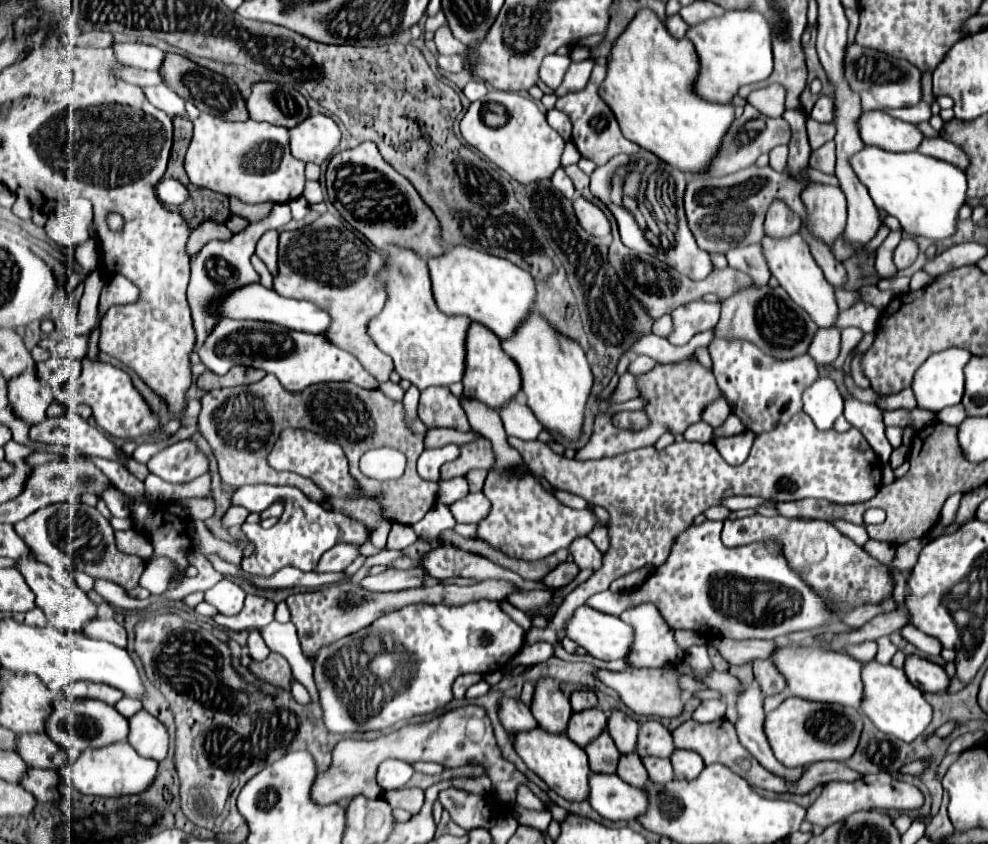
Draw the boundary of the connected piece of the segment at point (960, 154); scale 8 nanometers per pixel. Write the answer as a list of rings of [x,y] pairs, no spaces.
[[[943,137],[925,139],[917,151],[923,153],[923,155],[929,155],[929,157],[935,157],[935,159],[941,159],[941,161],[947,161],[947,163],[953,163],[955,167],[959,167],[959,169],[963,169],[963,171],[965,171],[965,169],[969,167],[969,163],[971,163],[969,155],[967,155],[961,147],[957,147],[955,143],[945,141]]]

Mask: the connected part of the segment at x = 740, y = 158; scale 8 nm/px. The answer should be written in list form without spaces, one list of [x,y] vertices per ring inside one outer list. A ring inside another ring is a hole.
[[[745,105],[743,115],[733,121],[729,133],[725,135],[725,143],[721,145],[721,153],[713,161],[713,167],[709,169],[709,175],[711,177],[721,177],[721,175],[745,169],[745,167],[753,165],[759,155],[769,153],[773,147],[787,145],[789,139],[791,139],[791,131],[789,131],[789,125],[785,123],[785,119],[767,117],[767,115],[759,113],[753,105]]]

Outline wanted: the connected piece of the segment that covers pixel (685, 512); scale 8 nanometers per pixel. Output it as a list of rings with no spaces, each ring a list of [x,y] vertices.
[[[797,413],[789,423],[777,427],[775,431],[761,433],[757,437],[757,441],[753,443],[753,449],[751,449],[751,455],[747,457],[747,461],[737,467],[727,465],[713,443],[683,441],[683,443],[673,443],[671,447],[665,447],[663,451],[657,451],[655,447],[643,447],[637,451],[627,451],[625,455],[597,459],[597,461],[581,461],[581,463],[573,461],[573,459],[565,459],[563,455],[555,455],[547,447],[547,443],[541,443],[539,439],[523,441],[517,437],[509,437],[509,443],[521,453],[521,457],[529,465],[529,469],[533,473],[545,477],[553,485],[553,489],[575,493],[575,495],[587,499],[589,505],[601,505],[613,517],[609,523],[611,549],[603,557],[603,567],[599,571],[595,571],[575,591],[571,591],[551,619],[551,625],[559,637],[563,637],[563,633],[565,633],[565,623],[569,621],[569,615],[573,615],[573,611],[577,607],[581,607],[591,595],[609,589],[609,585],[615,579],[619,579],[631,571],[637,571],[643,565],[655,565],[655,567],[663,565],[671,553],[671,547],[673,547],[677,535],[681,535],[681,531],[685,531],[699,513],[703,513],[705,509],[709,509],[713,505],[719,505],[723,497],[755,495],[755,497],[767,499],[767,501],[797,501],[797,499],[815,497],[815,499],[827,499],[827,501],[843,505],[843,503],[869,501],[881,487],[881,461],[857,429],[851,429],[845,433],[837,433],[835,429],[819,431],[813,425],[813,421],[809,419],[809,415],[805,415],[805,413]]]

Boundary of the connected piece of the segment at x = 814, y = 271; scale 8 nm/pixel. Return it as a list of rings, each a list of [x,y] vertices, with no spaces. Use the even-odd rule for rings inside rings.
[[[795,233],[785,239],[771,239],[763,237],[763,255],[767,259],[767,265],[771,269],[771,275],[779,281],[779,285],[789,293],[789,297],[809,313],[809,317],[817,323],[821,329],[835,327],[839,317],[839,307],[835,299],[835,287],[825,279],[821,267],[815,263],[815,259],[809,253],[809,247],[805,241]]]

